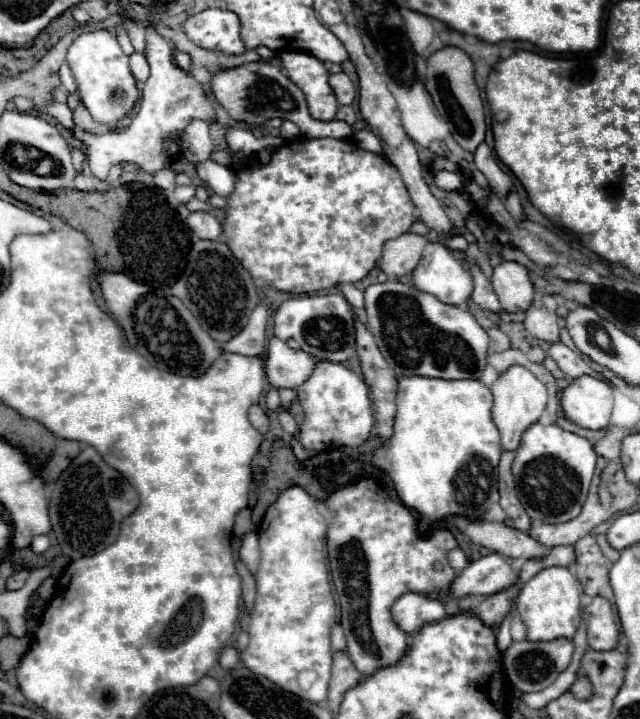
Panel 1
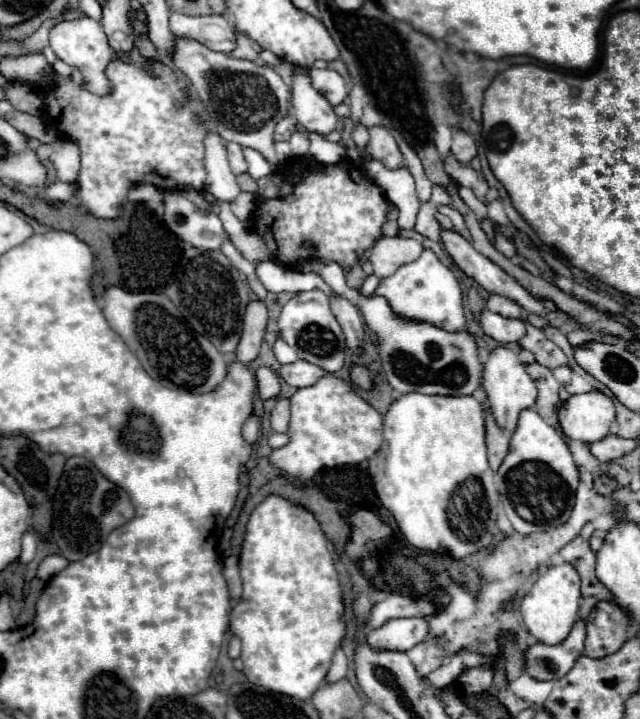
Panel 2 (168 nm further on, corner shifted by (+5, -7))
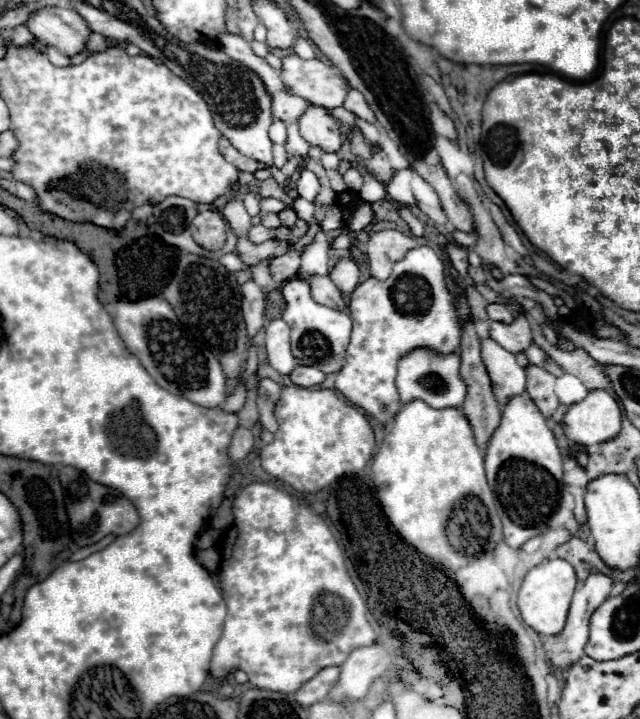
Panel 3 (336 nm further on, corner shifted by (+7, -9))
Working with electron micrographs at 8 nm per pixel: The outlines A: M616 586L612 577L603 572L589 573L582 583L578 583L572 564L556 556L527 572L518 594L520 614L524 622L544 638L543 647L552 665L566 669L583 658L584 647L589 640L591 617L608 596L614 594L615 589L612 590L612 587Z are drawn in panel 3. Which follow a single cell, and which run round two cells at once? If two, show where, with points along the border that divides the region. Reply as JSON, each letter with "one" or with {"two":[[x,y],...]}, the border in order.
{"A":{"two":[[578,583],[573,591],[563,626],[556,633],[547,635],[544,638]]}}

